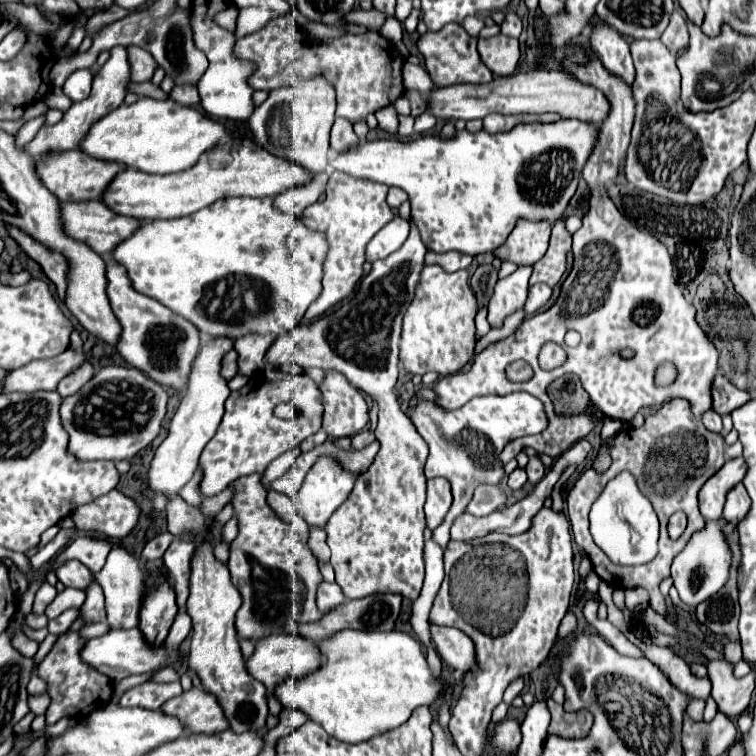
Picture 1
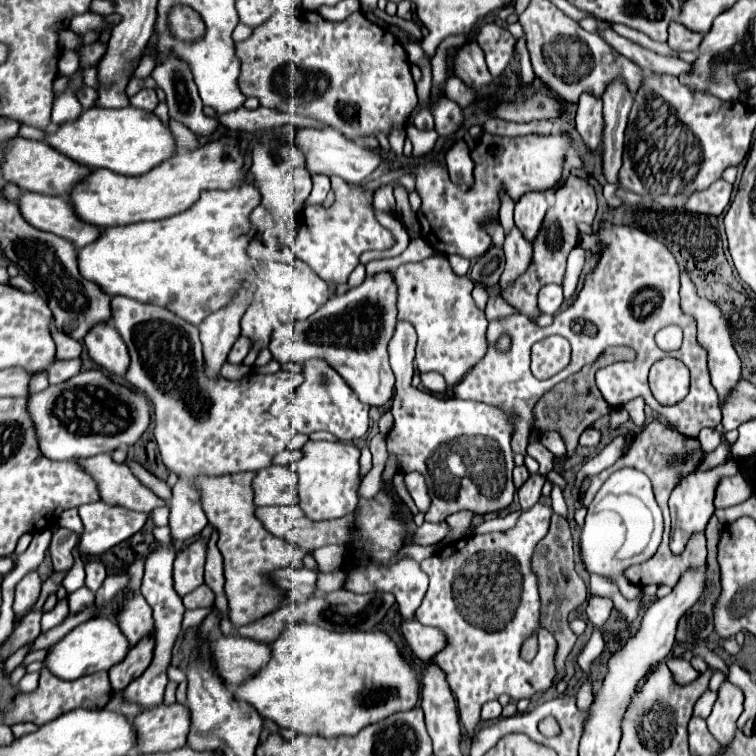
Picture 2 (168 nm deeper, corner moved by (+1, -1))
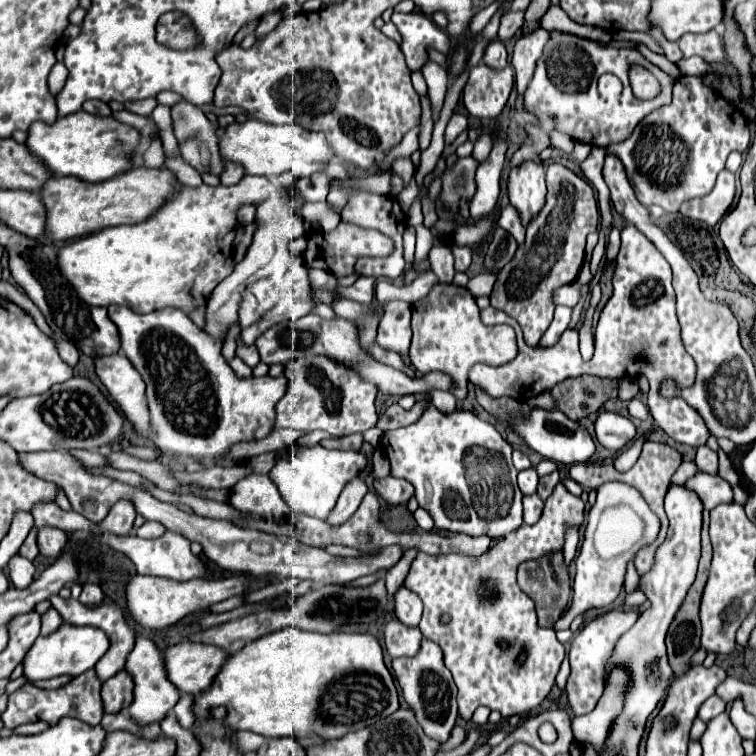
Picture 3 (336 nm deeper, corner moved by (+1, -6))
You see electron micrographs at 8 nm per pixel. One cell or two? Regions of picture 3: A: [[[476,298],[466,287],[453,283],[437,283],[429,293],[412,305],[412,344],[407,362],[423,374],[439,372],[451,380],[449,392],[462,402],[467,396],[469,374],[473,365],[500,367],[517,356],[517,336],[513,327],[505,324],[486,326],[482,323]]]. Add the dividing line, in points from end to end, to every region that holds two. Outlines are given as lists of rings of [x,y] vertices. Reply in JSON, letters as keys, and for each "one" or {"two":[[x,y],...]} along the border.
{"A":"one"}

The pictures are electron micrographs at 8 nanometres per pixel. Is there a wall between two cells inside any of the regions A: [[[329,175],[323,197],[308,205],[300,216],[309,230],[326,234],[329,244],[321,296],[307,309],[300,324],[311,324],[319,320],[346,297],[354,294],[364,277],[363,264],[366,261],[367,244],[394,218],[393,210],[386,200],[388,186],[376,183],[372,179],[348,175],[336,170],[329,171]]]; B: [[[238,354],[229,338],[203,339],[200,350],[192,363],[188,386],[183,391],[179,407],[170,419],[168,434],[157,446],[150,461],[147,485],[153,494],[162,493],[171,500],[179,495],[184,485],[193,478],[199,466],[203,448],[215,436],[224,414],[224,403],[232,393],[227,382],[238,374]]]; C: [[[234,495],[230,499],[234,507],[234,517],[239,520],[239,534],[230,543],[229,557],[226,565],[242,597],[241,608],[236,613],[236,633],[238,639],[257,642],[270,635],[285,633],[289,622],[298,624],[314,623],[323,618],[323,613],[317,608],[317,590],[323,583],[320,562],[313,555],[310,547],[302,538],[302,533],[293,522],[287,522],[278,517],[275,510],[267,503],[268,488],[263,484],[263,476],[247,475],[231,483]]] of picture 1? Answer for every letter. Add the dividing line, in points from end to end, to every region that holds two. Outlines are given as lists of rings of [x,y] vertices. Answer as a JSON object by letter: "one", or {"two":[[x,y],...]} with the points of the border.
{"A":"one","B":{"two":[[233,348],[223,356],[220,362],[219,374],[226,382]]},"C":"one"}

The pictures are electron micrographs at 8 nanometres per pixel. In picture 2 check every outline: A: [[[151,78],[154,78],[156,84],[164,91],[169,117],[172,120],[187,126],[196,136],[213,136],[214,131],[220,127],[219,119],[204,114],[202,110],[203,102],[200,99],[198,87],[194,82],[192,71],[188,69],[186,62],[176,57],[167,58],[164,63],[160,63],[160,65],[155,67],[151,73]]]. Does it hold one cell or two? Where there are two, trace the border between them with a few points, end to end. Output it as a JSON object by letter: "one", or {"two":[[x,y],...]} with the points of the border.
{"A":"one"}

